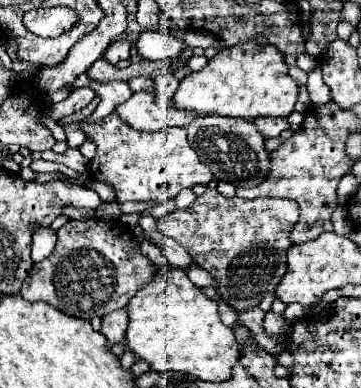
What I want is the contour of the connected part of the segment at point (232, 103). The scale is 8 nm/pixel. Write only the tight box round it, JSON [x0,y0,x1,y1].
[175,41,299,117]

